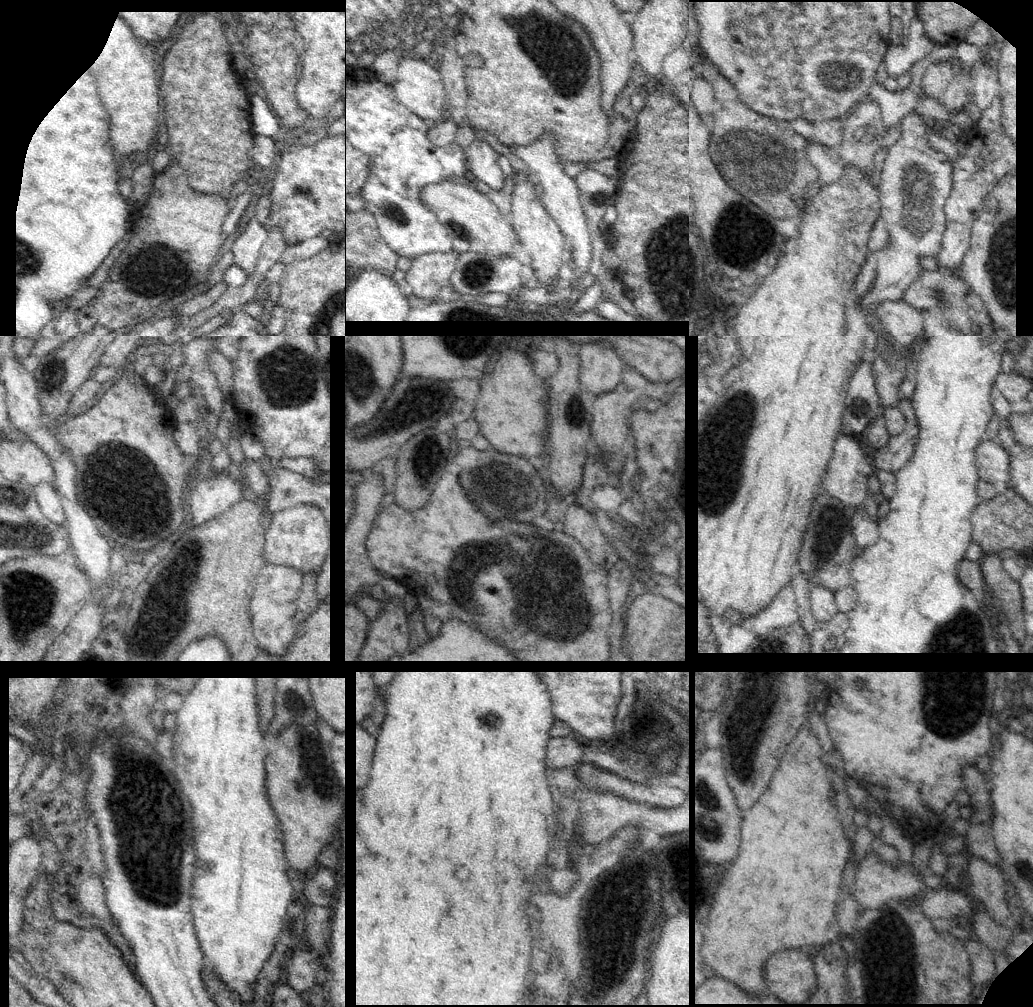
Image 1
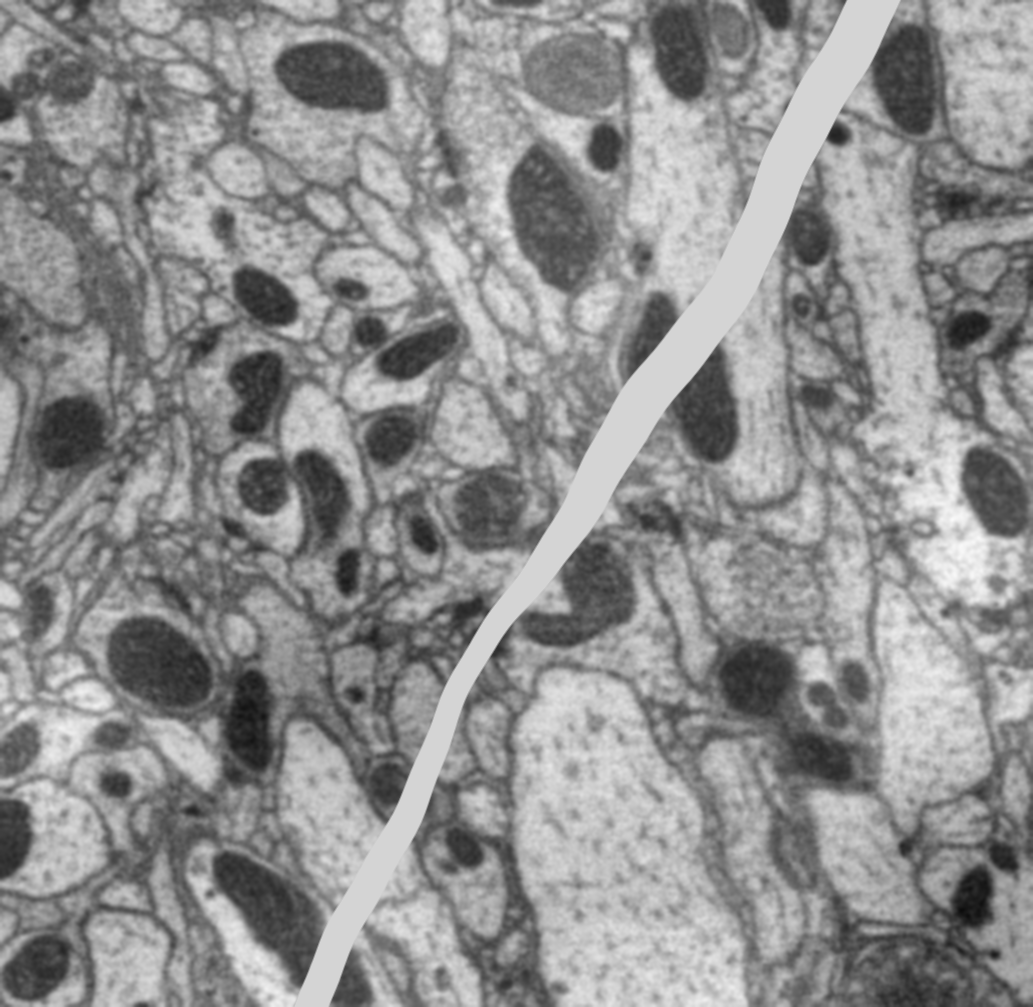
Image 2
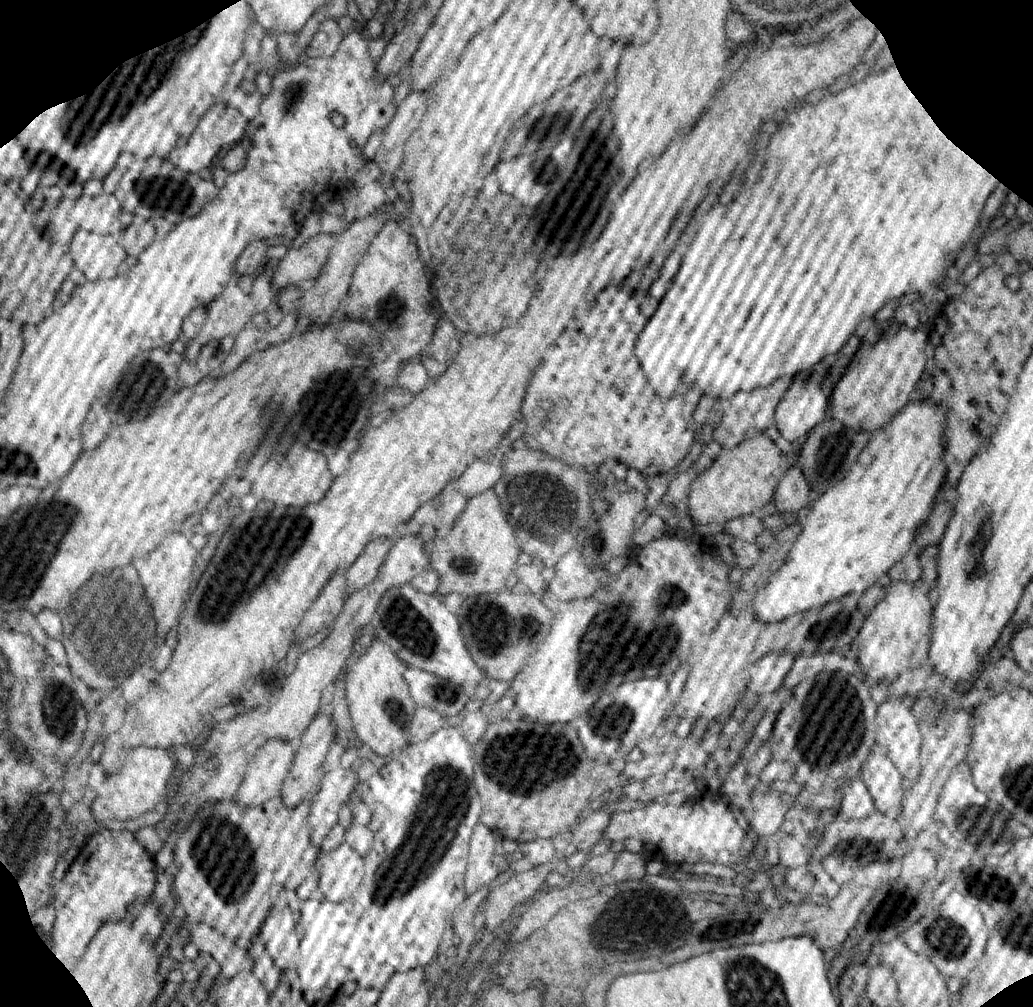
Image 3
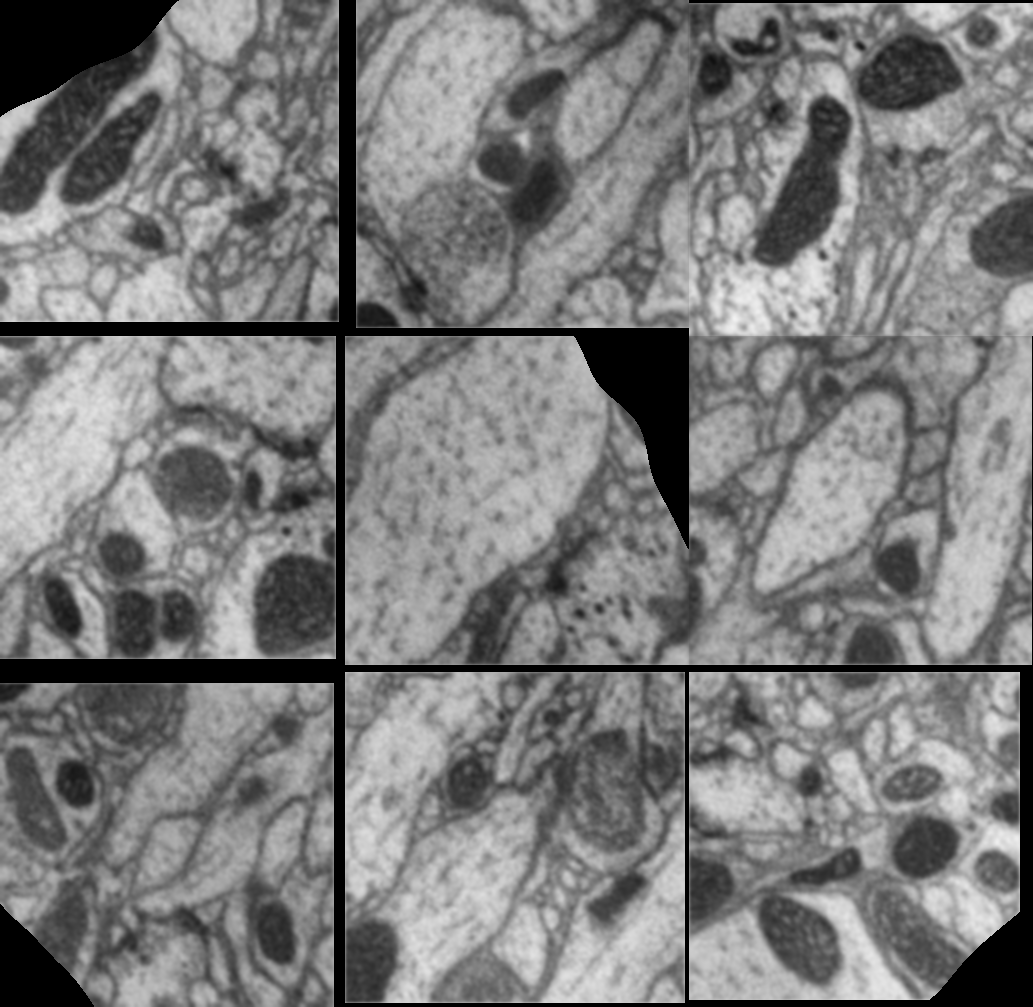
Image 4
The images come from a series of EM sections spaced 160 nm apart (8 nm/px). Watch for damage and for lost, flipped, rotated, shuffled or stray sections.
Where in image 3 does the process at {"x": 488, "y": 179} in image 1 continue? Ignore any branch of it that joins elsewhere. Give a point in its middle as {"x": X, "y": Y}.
{"x": 338, "y": 786}

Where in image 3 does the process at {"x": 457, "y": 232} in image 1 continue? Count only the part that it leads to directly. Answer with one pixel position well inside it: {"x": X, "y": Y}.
{"x": 382, "y": 706}

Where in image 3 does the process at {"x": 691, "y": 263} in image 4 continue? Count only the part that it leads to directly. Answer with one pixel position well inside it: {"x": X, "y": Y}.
{"x": 280, "y": 938}

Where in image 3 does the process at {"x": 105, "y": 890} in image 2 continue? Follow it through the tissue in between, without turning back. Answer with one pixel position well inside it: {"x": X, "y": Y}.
{"x": 1030, "y": 651}

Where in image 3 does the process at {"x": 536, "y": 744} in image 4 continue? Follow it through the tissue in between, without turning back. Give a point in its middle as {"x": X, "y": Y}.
{"x": 253, "y": 329}

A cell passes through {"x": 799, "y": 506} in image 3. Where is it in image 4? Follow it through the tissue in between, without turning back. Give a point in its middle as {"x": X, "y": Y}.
{"x": 793, "y": 412}

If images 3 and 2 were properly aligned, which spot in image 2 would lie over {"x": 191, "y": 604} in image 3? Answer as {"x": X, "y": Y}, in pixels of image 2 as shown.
{"x": 554, "y": 156}

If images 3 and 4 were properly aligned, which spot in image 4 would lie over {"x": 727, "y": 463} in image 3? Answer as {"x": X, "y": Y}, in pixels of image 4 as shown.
{"x": 718, "y": 426}

